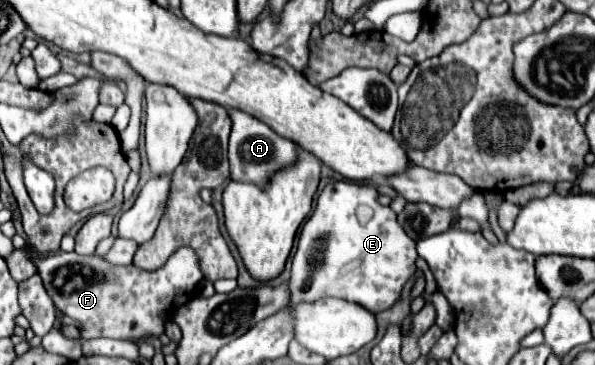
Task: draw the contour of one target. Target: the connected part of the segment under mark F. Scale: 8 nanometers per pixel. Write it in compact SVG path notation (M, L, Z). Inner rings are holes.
M187 247L179 249L177 253L171 255L171 259L157 271L145 271L131 265L125 267L115 267L109 261L95 257L95 255L77 255L77 253L37 253L27 249L27 257L35 263L37 275L43 279L43 287L47 289L49 297L53 299L55 307L75 319L79 327L79 339L77 347L81 349L81 341L89 341L95 337L111 337L111 339L121 339L121 341L131 341L139 343L143 339L159 339L165 333L165 319L163 315L173 307L173 311L193 297L199 295L199 285L203 281L203 273L199 271L199 261L197 255Z

